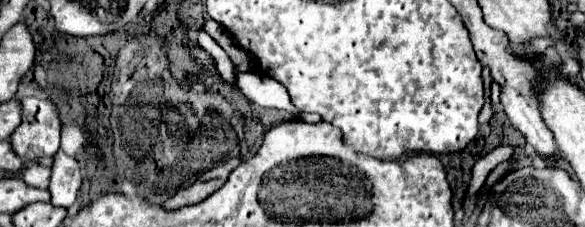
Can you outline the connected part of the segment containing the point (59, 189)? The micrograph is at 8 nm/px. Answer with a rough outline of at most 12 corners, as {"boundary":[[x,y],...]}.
{"boundary":[[58,151],[50,177],[50,203],[70,209],[80,189],[80,165]]}

